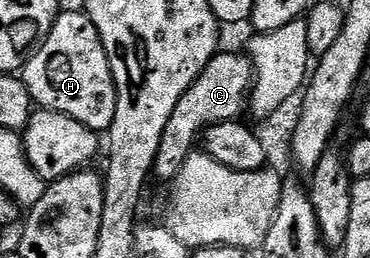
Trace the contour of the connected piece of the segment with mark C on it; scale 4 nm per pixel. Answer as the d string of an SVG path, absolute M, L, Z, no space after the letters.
M225 50L218 51L217 55L214 56L213 60L209 65L203 70L203 74L199 74L199 78L193 83L187 90L187 94L183 94L183 98L179 98L179 106L175 106L174 112L171 114L171 119L167 121L167 130L163 130L163 138L159 142L159 154L155 158L153 163L153 176L156 179L165 180L165 182L171 182L179 174L179 170L183 166L183 162L187 162L187 158L192 156L195 149L198 147L199 141L201 139L202 132L206 128L210 128L212 124L218 124L219 122L227 122L228 120L238 119L242 114L241 111L246 111L247 108L247 93L253 87L253 61L249 59L248 55L242 54L241 56L237 52L225 52Z

